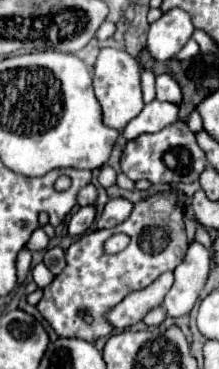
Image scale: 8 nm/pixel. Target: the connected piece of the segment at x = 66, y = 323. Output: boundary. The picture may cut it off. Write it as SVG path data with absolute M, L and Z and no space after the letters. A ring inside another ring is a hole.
M141 200L135 204L131 216L123 224L109 230L87 232L69 246L67 266L49 286L43 288L43 298L39 300L37 310L61 338L81 338L95 342L97 338L109 336L113 332L107 312L115 308L127 294L147 288L163 272L173 270L183 260L187 248L189 240L185 234L183 210L171 214L153 212L149 200ZM119 232L131 238L129 246L117 254L105 254L105 240ZM85 312L93 316L93 324L83 320Z

